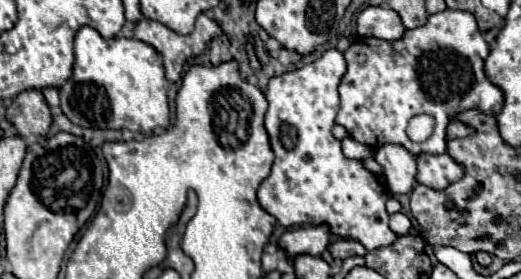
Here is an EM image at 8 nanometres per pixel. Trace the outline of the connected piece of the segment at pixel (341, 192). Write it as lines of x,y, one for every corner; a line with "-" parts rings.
327,49
325,55
297,71
285,73
281,77
269,79
267,87
267,113
265,113
265,129
269,135
269,145
275,153
275,161
271,167
271,177
267,177
259,189
257,199
261,207
271,213
283,227
291,225
329,225
329,231
343,239
355,239
361,241
361,245
371,251
379,247
393,245
399,235
389,229
389,213
385,211
385,201
389,199
389,193
385,191
383,183
377,175
373,175
361,161
347,159
341,149
341,141
333,137
331,129
335,125
335,115
339,111
339,93
337,87
347,73
347,61
345,55
339,49

